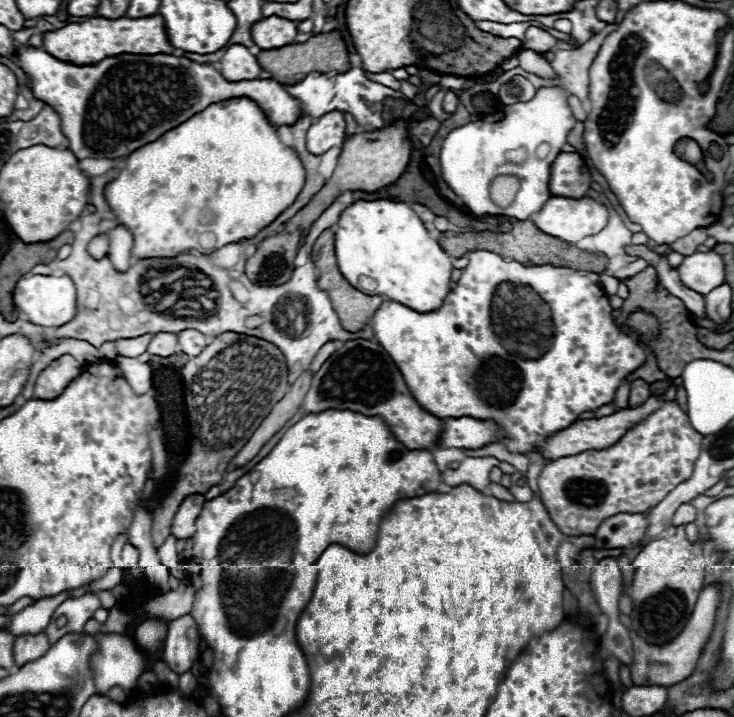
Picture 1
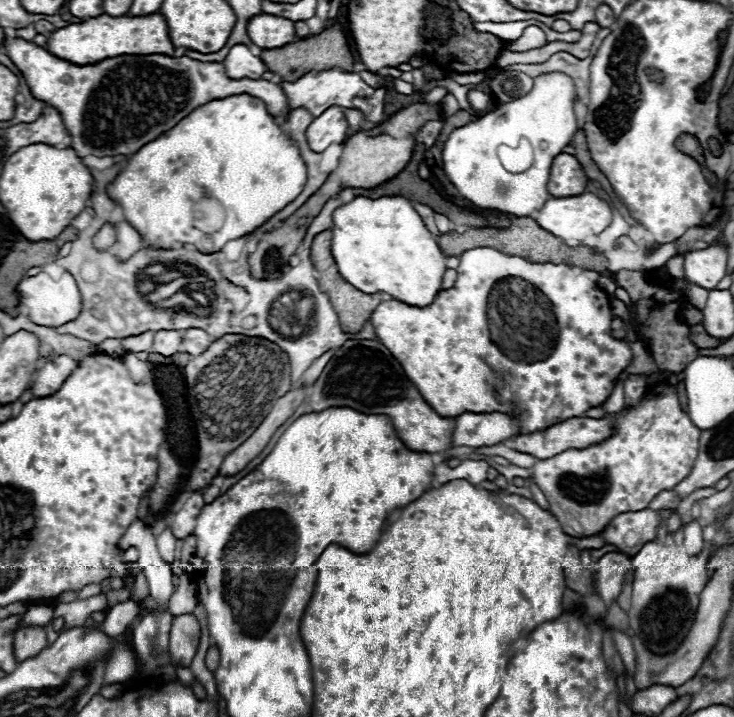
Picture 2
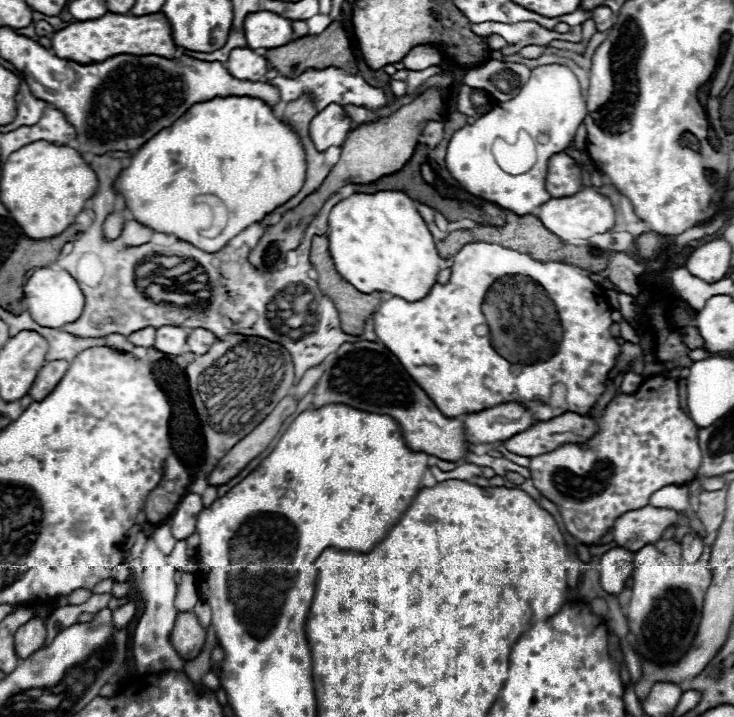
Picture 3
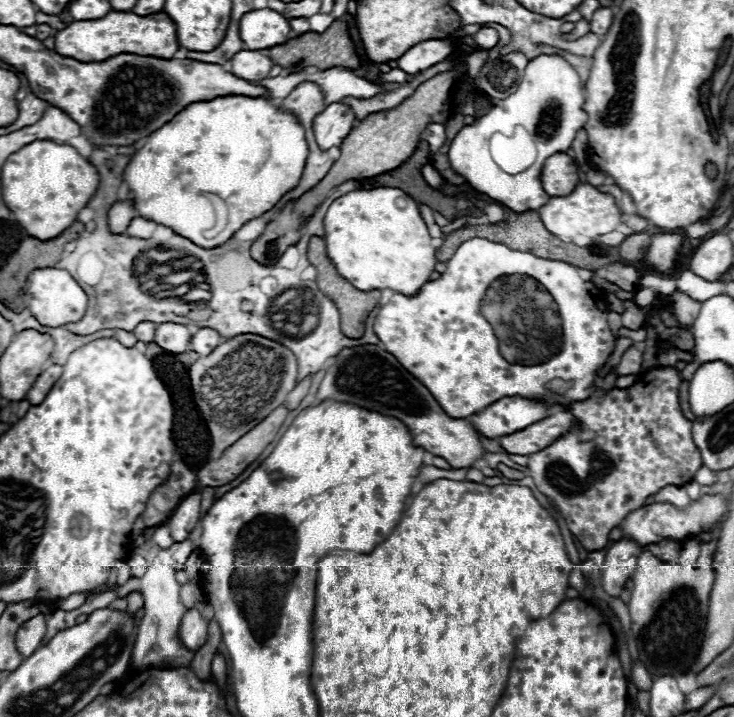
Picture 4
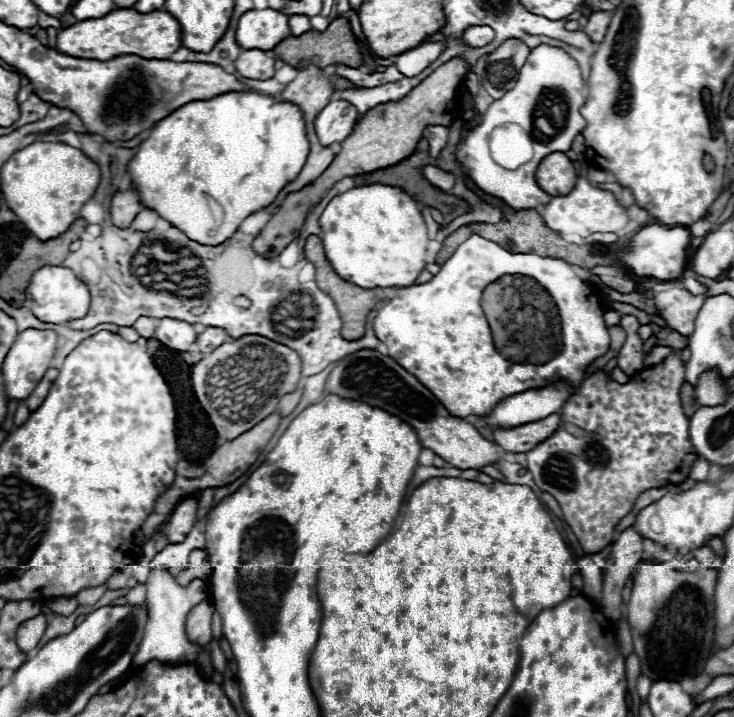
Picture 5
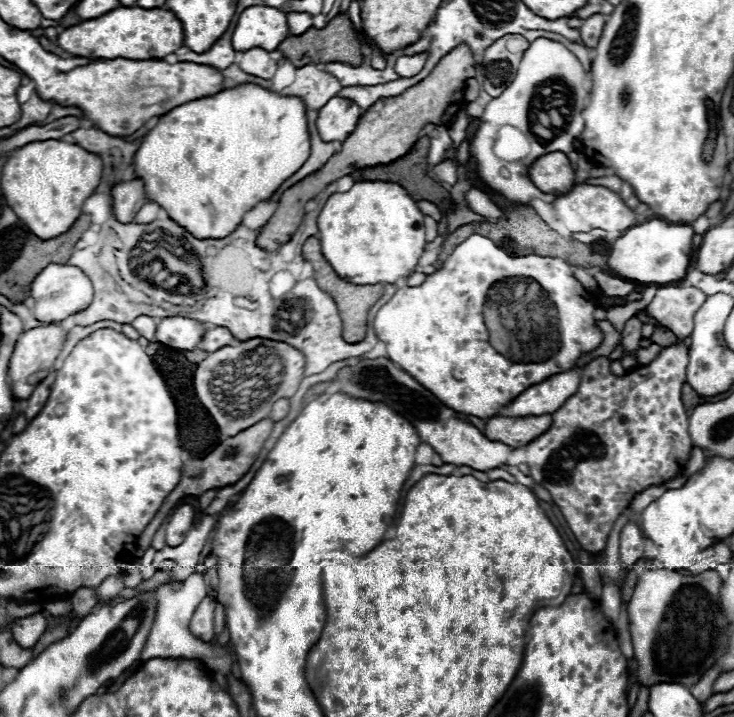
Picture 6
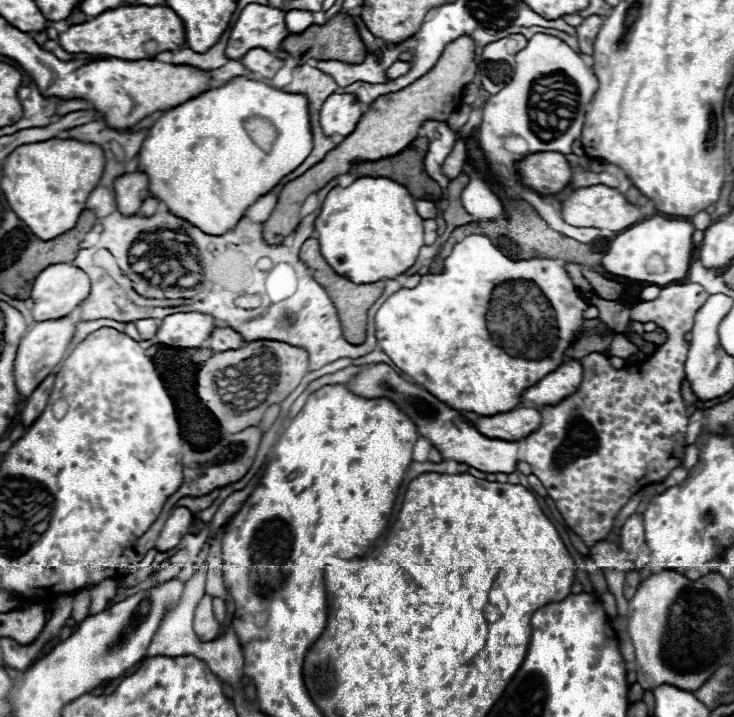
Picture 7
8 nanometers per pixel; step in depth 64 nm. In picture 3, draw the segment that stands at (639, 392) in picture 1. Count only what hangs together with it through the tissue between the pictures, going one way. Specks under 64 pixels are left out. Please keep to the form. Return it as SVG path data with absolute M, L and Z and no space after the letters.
M628 372L628 374L624 376L624 380L622 380L620 390L622 390L624 394L634 394L634 392L638 392L640 384L642 384L642 376L640 376L640 374L634 374L634 372Z

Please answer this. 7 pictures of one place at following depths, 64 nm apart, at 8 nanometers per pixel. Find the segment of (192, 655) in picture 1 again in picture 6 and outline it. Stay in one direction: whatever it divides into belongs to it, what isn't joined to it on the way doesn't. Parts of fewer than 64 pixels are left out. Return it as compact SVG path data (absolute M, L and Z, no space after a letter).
M206 596L198 608L194 610L192 614L192 620L190 620L190 632L200 638L202 642L210 642L214 640L214 608L216 608L216 600Z

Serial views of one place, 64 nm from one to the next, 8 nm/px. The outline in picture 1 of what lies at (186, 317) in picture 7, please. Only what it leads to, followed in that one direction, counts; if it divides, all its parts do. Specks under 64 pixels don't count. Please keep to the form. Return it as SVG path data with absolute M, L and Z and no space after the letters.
M158 332L150 346L148 346L148 352L152 356L172 356L178 352L178 336L176 334L170 334L170 332Z

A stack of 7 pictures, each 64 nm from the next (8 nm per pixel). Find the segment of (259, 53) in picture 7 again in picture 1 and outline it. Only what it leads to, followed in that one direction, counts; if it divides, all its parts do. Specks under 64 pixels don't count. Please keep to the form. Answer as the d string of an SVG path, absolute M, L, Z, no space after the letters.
M232 44L222 60L216 64L220 74L230 80L230 82L240 82L240 80L254 80L258 78L258 74L262 72L262 68L258 66L256 56L252 56L248 52L246 46L242 44Z

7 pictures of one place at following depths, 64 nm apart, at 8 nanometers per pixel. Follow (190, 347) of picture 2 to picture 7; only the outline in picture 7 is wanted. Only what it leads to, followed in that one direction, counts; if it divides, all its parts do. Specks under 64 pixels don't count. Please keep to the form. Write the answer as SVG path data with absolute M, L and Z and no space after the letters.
M214 328L212 336L206 340L206 348L214 350L214 352L224 352L224 350L234 350L244 346L246 342L242 340L242 336L238 332L234 332L232 328Z

